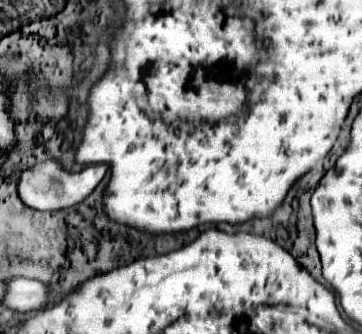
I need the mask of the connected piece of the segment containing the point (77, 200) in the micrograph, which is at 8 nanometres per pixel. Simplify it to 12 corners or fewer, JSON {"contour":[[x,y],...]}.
{"contour":[[61,160],[21,170],[17,194],[41,212],[81,204],[107,170]]}

